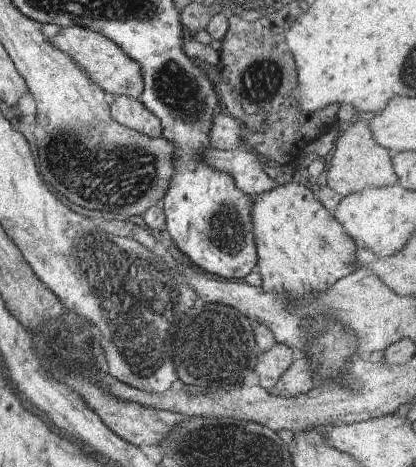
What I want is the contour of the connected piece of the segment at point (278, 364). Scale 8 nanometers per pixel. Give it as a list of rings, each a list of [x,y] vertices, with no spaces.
[[[275,343],[267,352],[259,352],[254,371],[259,377],[259,386],[271,390],[285,370],[293,362],[293,349],[285,344]]]

